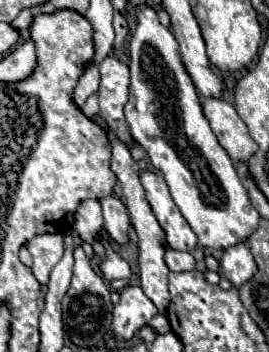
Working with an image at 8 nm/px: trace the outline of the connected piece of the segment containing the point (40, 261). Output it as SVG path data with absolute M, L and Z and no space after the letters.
M59 233L37 235L27 241L27 249L33 255L33 275L41 285L45 285L49 281L51 269L63 257L63 237Z

